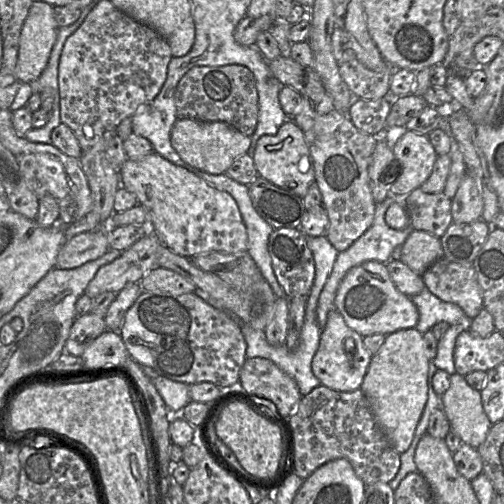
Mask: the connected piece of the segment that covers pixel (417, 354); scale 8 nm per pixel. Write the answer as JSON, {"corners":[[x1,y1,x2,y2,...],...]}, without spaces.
{"corners":[[416,328,398,330,386,335,384,344,372,356,360,388,369,403,379,428,399,454,409,448,428,399,429,363,430,360,425,354,423,334]]}

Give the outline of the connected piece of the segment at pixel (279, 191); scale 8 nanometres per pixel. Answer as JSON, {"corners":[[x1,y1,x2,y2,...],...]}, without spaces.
{"corners":[[261,176,248,187,253,207,274,229,300,229,306,211,303,198]]}

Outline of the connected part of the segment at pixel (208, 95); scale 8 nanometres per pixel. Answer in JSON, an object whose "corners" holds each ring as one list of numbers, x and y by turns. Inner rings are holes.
{"corners":[[238,64,225,66,196,66,180,80,175,92,178,118,198,121,221,121,252,136,259,115,258,91,254,74]]}

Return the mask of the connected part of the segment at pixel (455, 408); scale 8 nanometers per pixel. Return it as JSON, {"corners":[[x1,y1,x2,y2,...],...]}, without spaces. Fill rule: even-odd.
{"corners":[[451,375,450,387,441,396,441,408,463,443,478,448,486,440,492,424,484,411,481,391,472,388,465,376]]}

